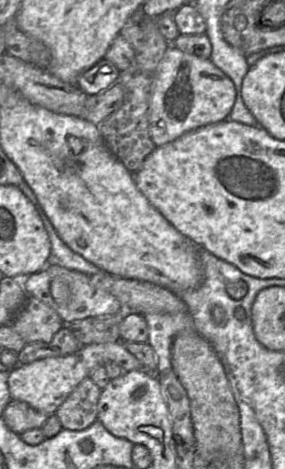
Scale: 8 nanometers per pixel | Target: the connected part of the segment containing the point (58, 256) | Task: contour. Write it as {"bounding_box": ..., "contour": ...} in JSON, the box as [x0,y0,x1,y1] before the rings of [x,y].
{"bounding_box":[19,181,106,275],"contour":[[[25,181],[19,185],[19,188],[23,192],[23,194],[30,200],[30,202],[34,205],[49,236],[51,250],[50,255],[47,259],[47,265],[58,265],[70,270],[82,272],[86,275],[106,273],[105,271],[98,268],[96,265],[87,261],[81,255],[72,251],[60,239],[55,229],[53,228],[51,222],[45,215],[43,209],[41,208],[35,194]]]}

